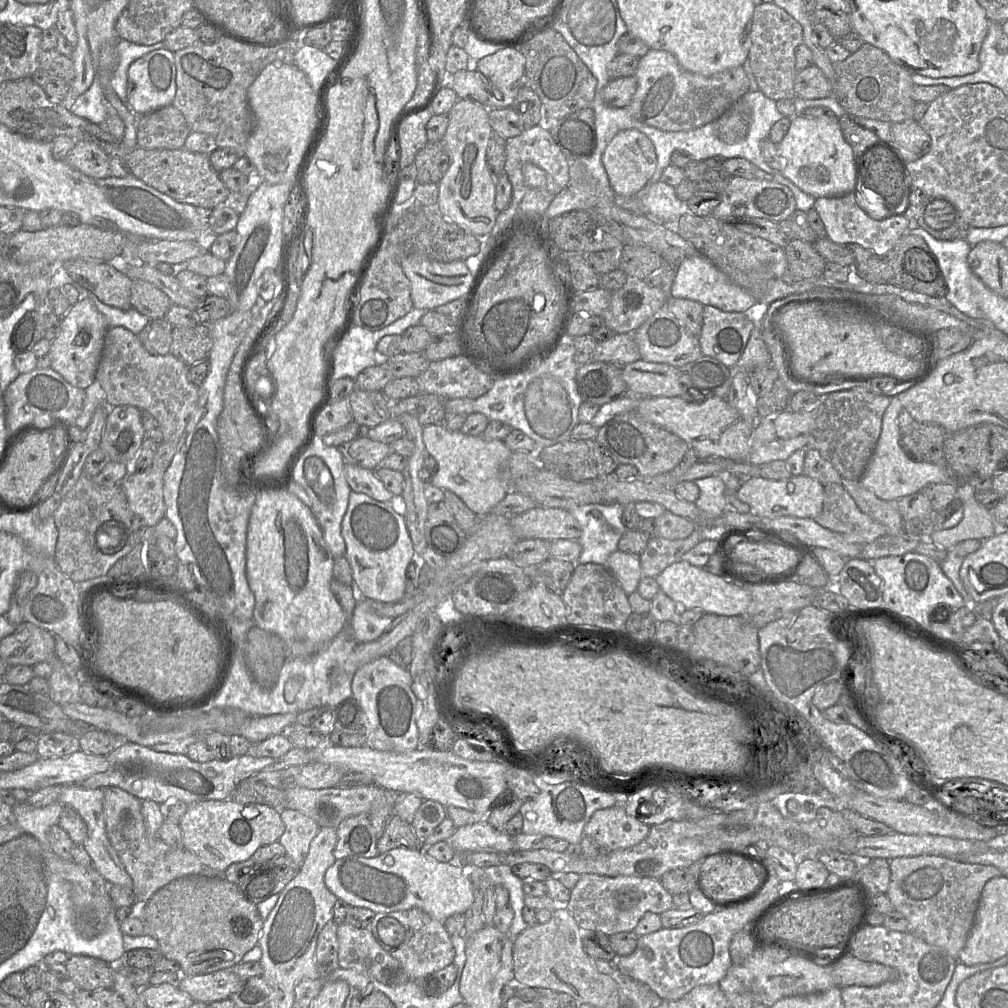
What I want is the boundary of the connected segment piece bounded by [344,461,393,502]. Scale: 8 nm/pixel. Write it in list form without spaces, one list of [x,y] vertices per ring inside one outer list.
[[[345,461],[344,473],[350,489],[363,493],[375,500],[390,501],[393,494],[379,480],[373,470],[359,467]]]

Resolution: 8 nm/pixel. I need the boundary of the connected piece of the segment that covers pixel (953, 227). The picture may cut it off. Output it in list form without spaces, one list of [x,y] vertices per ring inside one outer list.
[[[926,197],[920,208],[916,208],[916,220],[934,238],[944,241],[965,239],[971,228],[958,208],[943,197]]]

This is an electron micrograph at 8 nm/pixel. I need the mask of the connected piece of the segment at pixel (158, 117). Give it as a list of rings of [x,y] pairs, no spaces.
[[[173,104],[138,116],[137,143],[146,150],[181,149],[190,133],[183,114]]]

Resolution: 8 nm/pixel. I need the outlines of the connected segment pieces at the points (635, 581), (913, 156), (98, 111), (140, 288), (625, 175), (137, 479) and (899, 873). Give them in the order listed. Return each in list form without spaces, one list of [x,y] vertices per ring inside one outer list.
[[[615,551],[609,556],[606,567],[627,595],[637,591],[642,578],[638,555]]]
[[[914,118],[892,123],[891,132],[891,144],[906,163],[915,161],[928,153],[930,136]]]
[[[96,73],[92,85],[76,98],[69,110],[74,115],[99,125],[108,117],[107,102]]]
[[[143,280],[132,281],[132,308],[149,319],[165,319],[167,311],[173,304],[168,296],[149,282]]]
[[[639,130],[618,132],[602,154],[602,163],[610,186],[618,197],[631,197],[645,187],[657,166],[657,155],[652,142]]]
[[[147,468],[142,472],[130,472],[120,483],[129,507],[134,515],[140,516],[147,527],[154,527],[165,516],[163,496],[164,473],[159,469]]]
[[[915,856],[915,857],[897,857],[889,860],[890,866],[890,884],[886,895],[888,896],[894,910],[900,912],[908,922],[908,932],[916,936],[917,938],[925,941],[926,943],[939,947],[945,950],[950,956],[958,961],[958,955],[964,948],[970,931],[975,921],[976,911],[979,906],[980,897],[985,884],[992,878],[1001,877],[1003,873],[992,865],[981,864],[966,864],[951,860],[943,856]]]

